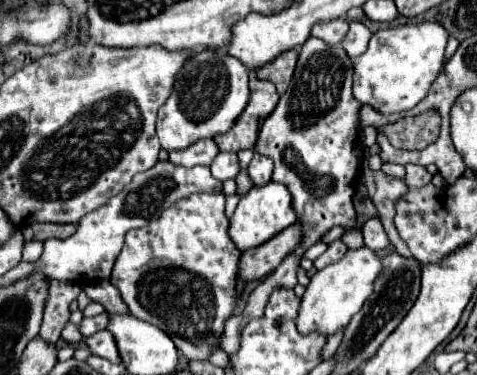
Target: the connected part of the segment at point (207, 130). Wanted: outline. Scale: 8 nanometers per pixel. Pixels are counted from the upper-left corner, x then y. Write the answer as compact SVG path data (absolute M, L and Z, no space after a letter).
M214 49L192 53L176 75L176 85L172 87L168 101L158 109L156 131L160 145L166 151L172 151L188 147L198 139L226 133L248 105L248 75L244 63L236 61L236 57L228 57L228 53L216 53Z

